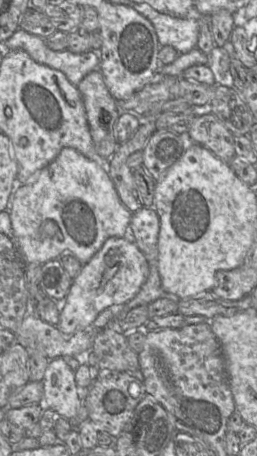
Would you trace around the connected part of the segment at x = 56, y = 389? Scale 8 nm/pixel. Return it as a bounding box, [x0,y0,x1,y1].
[43,357,80,420]

